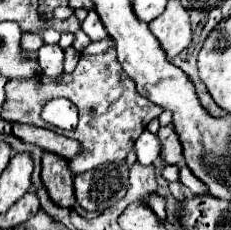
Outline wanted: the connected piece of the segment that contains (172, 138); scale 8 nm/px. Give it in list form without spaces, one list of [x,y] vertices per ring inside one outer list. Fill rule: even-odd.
[[[165,125],[165,127],[161,127],[159,129],[159,139],[161,139],[161,143],[163,143],[163,151],[161,151],[161,157],[169,163],[169,165],[175,165],[175,163],[179,163],[181,159],[183,159],[183,147],[181,147],[181,141],[179,141],[179,135],[175,133],[175,129],[173,129],[173,125]]]

